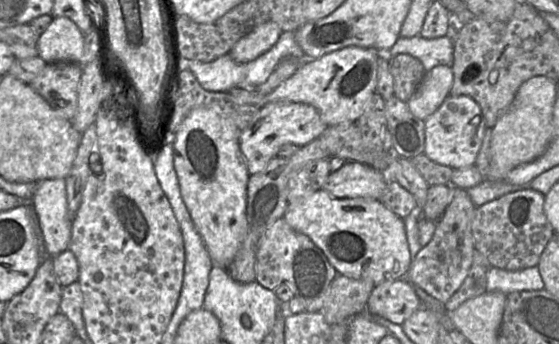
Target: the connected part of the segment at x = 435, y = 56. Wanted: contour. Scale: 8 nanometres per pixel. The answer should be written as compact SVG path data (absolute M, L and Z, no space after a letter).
M419 34L411 38L399 37L386 52L387 57L409 54L421 61L426 71L435 66L452 66L454 60L454 41L450 36L427 39Z

